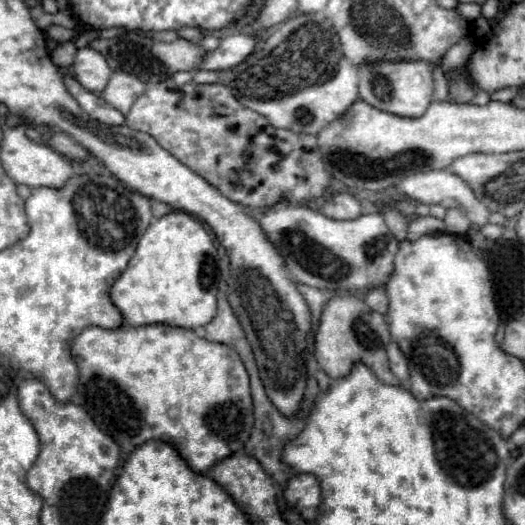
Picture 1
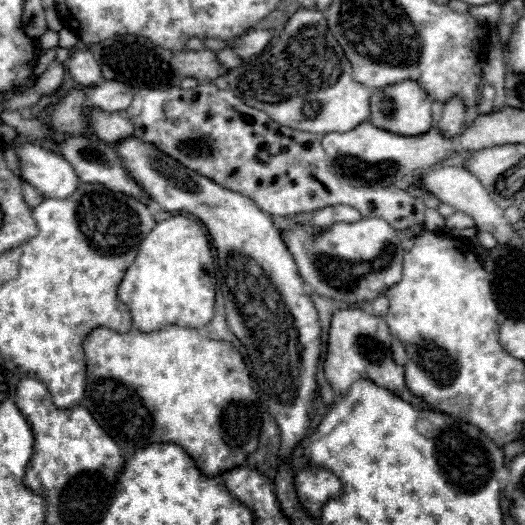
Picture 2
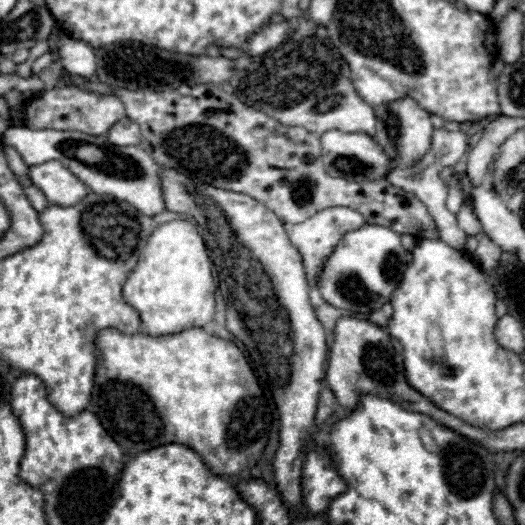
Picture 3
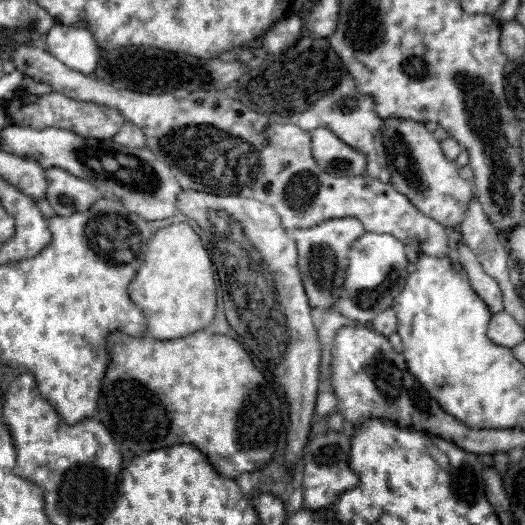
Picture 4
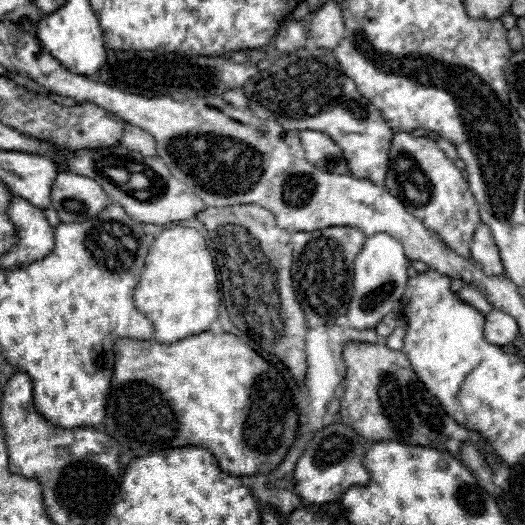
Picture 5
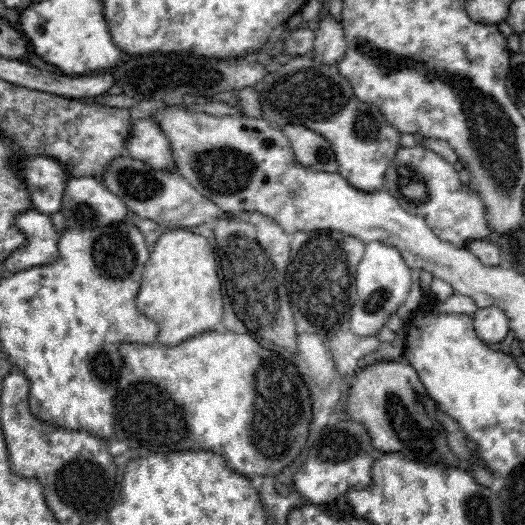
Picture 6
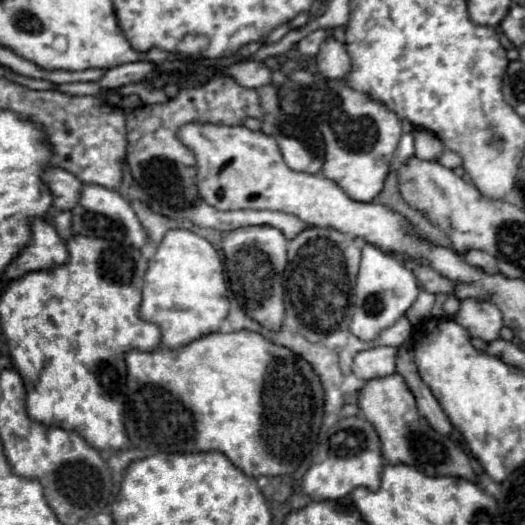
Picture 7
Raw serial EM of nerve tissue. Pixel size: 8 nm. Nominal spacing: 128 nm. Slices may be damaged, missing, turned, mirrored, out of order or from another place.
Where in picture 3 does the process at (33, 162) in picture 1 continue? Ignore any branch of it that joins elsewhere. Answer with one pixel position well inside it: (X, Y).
(61, 189)

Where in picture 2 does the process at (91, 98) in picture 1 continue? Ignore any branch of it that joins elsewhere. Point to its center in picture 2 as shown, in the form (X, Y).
(112, 128)

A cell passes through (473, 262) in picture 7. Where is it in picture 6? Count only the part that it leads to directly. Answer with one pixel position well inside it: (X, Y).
(489, 253)

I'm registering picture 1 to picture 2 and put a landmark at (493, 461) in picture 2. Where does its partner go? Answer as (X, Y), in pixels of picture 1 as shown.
(493, 461)

